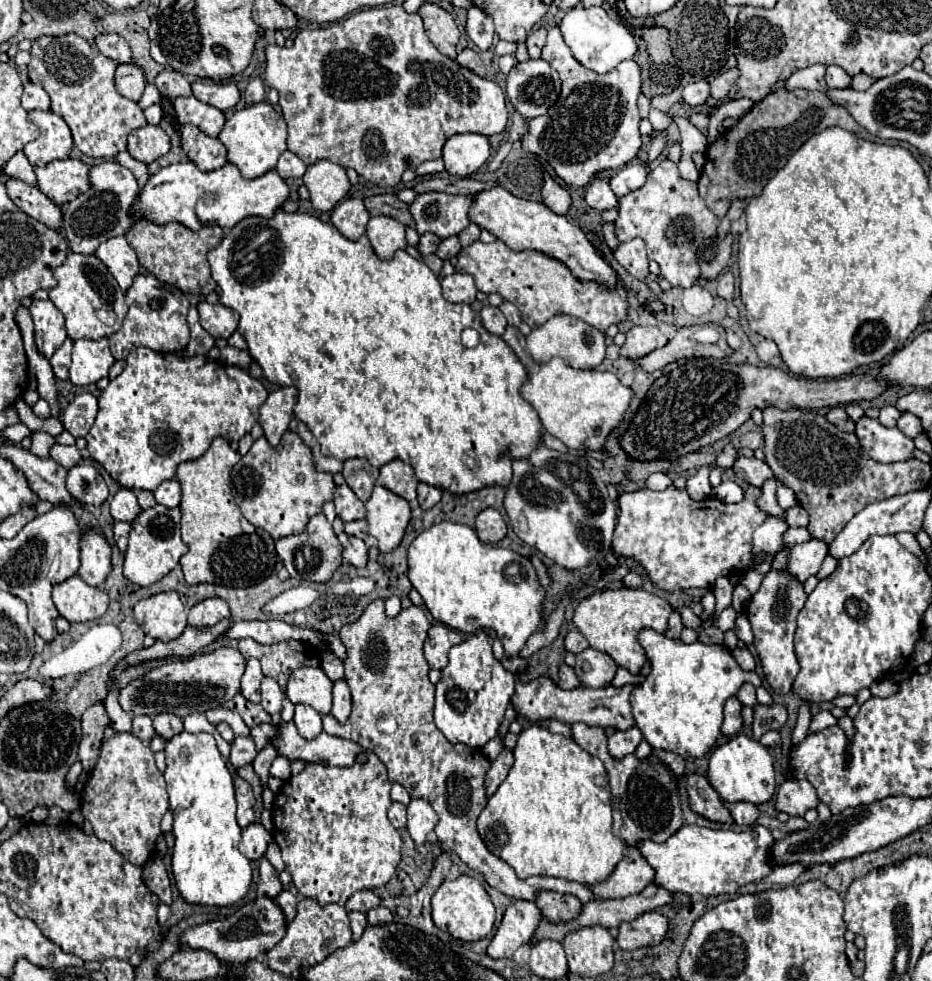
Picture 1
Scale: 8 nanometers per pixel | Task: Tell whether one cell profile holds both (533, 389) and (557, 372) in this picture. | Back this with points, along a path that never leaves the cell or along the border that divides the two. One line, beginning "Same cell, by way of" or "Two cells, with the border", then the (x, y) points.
Same cell, by way of (538, 378)

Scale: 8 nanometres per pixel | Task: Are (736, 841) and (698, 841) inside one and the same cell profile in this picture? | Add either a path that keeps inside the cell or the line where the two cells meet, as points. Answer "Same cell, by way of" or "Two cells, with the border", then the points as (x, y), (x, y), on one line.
Same cell, by way of (719, 846)

